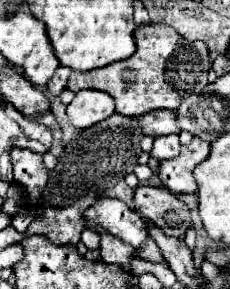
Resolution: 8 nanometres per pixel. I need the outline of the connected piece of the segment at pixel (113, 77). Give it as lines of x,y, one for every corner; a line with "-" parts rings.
164,23
136,27
134,39
136,53
132,57
86,73
74,71
68,79
68,89
74,93
80,89
104,91
116,99
116,113
130,117
140,117
156,109
176,111
184,99
206,89
210,57
208,47
202,41
188,41

